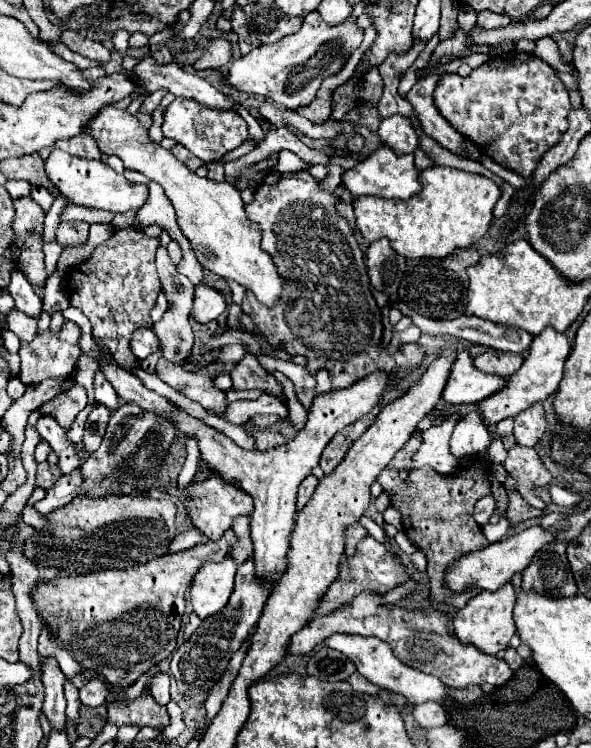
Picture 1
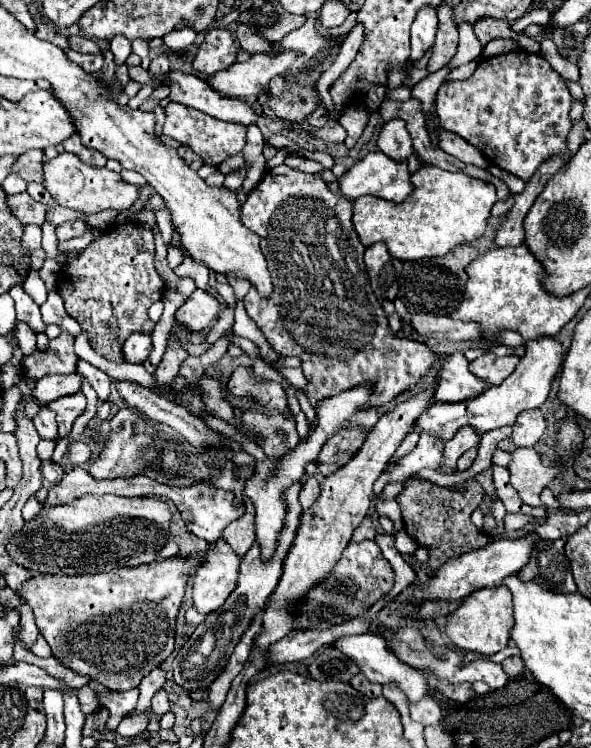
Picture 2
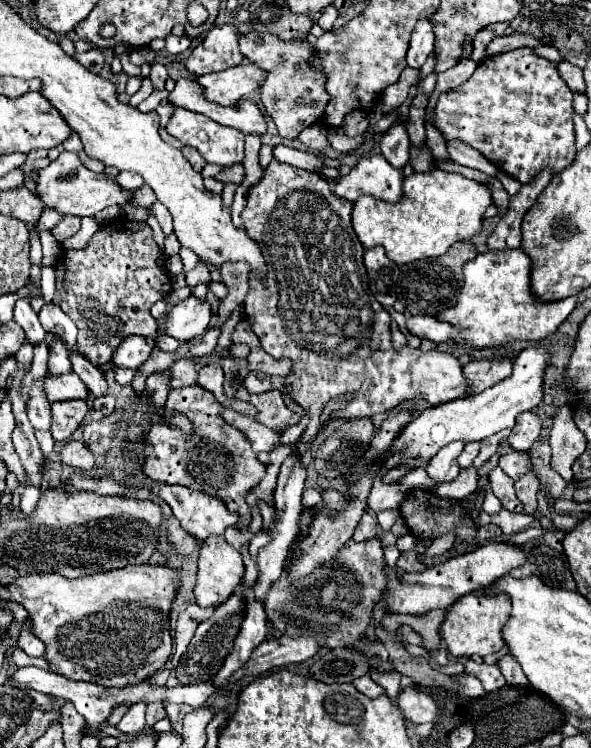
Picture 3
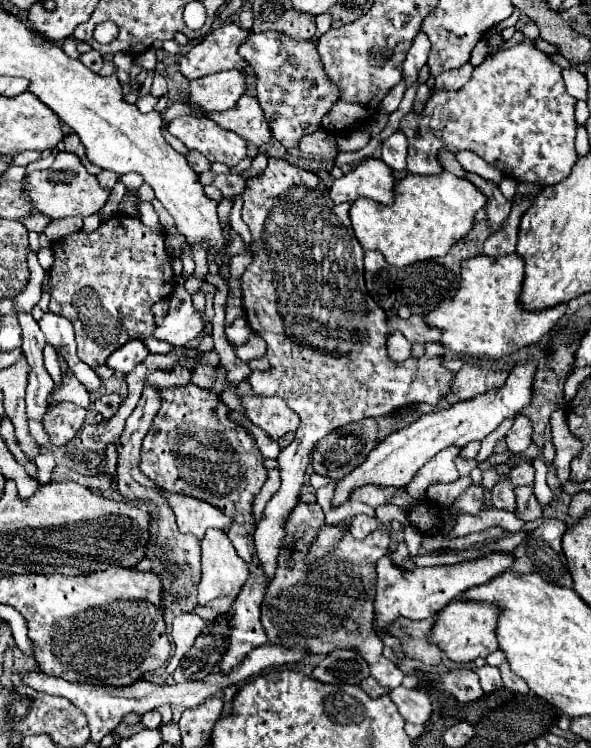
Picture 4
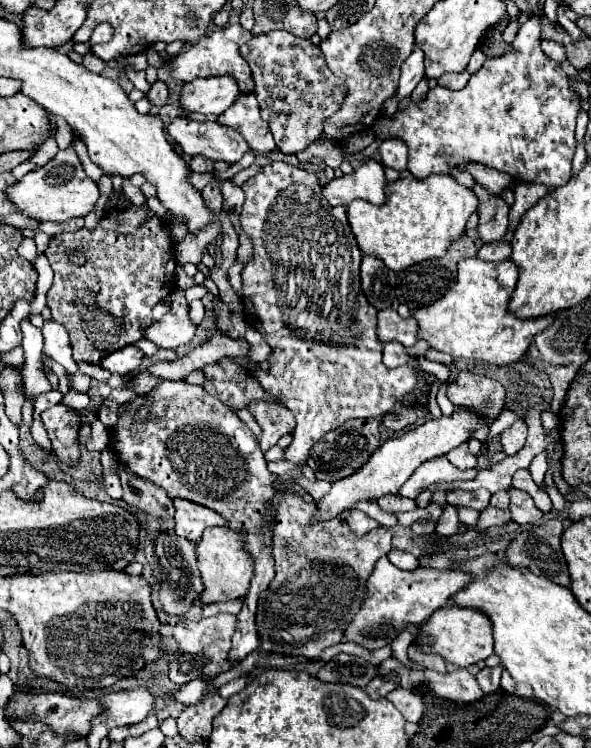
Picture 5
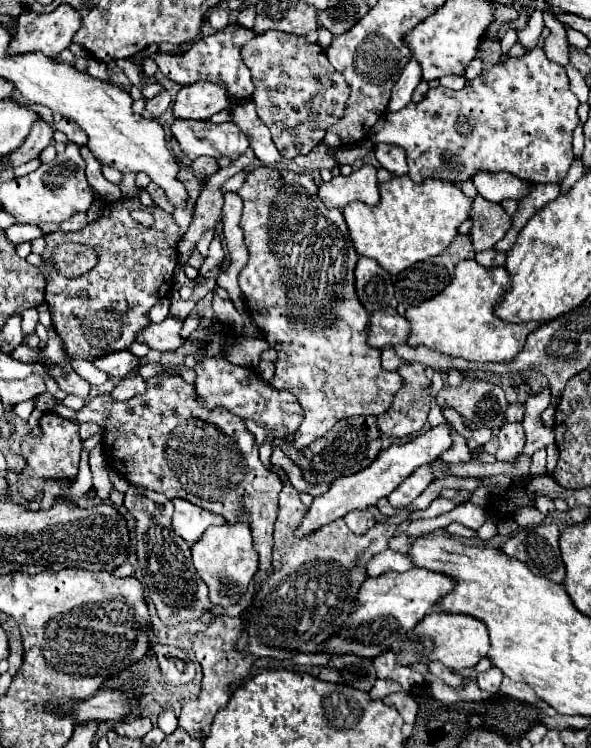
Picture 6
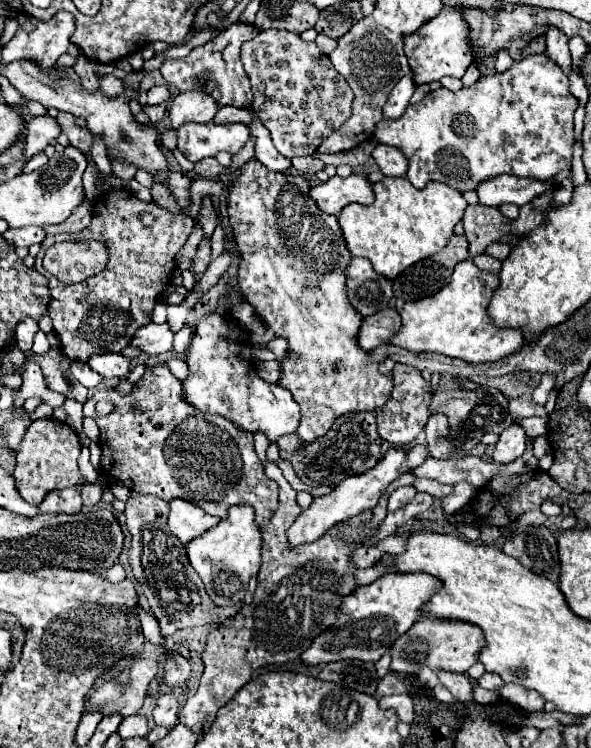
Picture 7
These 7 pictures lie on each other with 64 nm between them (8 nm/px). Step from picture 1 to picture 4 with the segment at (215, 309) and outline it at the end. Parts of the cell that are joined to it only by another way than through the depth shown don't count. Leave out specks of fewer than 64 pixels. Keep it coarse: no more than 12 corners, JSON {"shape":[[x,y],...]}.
{"shape":[[178,286],[154,338],[186,346],[200,336],[204,316]]}

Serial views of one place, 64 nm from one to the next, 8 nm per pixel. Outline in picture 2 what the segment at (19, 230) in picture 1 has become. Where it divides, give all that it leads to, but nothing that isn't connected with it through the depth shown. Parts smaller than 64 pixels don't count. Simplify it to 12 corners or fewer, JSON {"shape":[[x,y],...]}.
{"shape":[[28,192],[8,196],[14,216],[26,224],[44,224],[46,206]]}

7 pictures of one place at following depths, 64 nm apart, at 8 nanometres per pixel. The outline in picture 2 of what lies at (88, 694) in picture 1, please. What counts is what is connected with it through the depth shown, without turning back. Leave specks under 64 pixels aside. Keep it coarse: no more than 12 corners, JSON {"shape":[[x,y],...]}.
{"shape":[[90,680],[100,702],[110,710],[106,728],[116,732],[122,716],[136,708],[140,690],[112,692]]}

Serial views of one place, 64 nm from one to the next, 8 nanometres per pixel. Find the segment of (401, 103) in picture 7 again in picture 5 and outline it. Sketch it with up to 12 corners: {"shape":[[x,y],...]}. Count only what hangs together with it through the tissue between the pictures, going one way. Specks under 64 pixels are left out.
{"shape":[[416,46],[402,66],[398,100],[424,78],[424,52]]}

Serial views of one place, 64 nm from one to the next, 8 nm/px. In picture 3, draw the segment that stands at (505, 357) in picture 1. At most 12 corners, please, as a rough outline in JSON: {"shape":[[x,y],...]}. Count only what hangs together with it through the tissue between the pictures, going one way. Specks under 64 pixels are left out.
{"shape":[[472,360],[464,366],[468,394],[512,374],[512,360]]}

